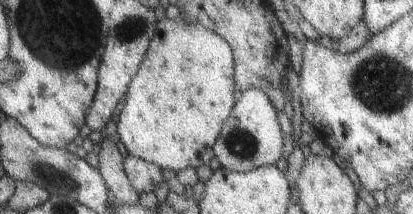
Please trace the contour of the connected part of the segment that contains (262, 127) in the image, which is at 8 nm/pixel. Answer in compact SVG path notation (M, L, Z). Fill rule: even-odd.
M245 88L219 131L213 144L213 156L221 167L242 173L260 166L275 165L281 157L281 140L275 109L265 93L257 88Z

